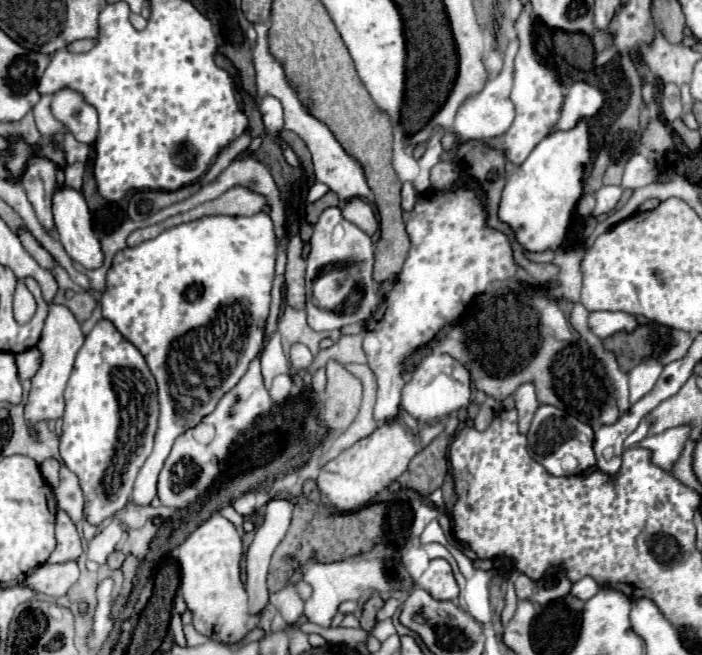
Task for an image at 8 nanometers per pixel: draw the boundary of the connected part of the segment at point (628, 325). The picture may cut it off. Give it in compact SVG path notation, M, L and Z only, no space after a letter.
M592 312L590 328L600 338L610 338L616 332L632 334L638 328L638 320L626 312Z

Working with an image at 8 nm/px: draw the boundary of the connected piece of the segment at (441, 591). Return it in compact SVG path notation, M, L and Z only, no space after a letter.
M442 558L430 562L426 572L416 580L416 586L426 590L436 600L454 600L458 596L458 586L452 576L450 564Z

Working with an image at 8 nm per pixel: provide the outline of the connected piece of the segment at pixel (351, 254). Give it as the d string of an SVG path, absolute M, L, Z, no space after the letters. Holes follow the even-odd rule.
M326 208L324 212L322 212L322 216L318 218L318 222L314 224L314 232L312 232L312 238L310 238L310 254L308 254L308 258L306 258L306 264L308 264L308 268L306 268L306 296L308 296L308 300L306 300L306 314L308 314L308 326L312 328L312 330L338 330L340 326L344 326L344 324L352 324L352 322L364 322L364 320L368 320L374 312L376 312L376 308L378 308L378 304L380 304L380 296L378 296L378 284L372 280L372 264L374 264L374 244L372 244L372 238L366 234L366 232L362 232L356 224L352 224L352 222L348 222L344 216L342 216L342 210L340 208ZM332 270L336 270L336 272L340 272L338 274L338 278L340 278L340 284L338 284L338 288L336 288L336 296L334 296L334 300L328 300L328 302L334 302L332 306L334 308L330 308L330 310L326 310L326 308L322 308L320 306L320 302L314 298L314 294L312 294L312 284L314 284L314 280L318 278L318 276L322 276L322 274L326 274L326 272L332 272Z

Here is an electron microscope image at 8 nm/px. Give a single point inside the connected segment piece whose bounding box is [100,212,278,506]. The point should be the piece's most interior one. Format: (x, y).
(157, 291)

